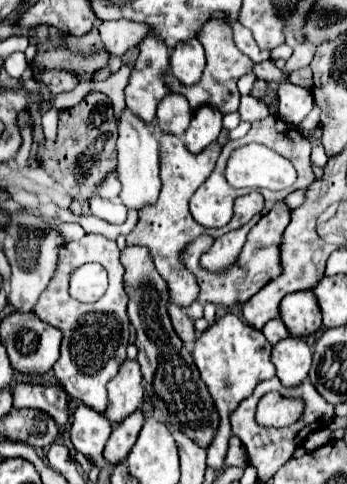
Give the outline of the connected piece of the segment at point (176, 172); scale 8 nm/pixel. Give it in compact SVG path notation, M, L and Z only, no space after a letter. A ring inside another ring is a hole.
M161 134L159 146L161 146L161 182L163 182L163 188L161 188L159 200L153 206L145 206L139 212L139 222L137 222L135 230L131 234L127 234L127 244L137 244L137 246L145 246L145 248L151 250L157 272L169 284L171 300L175 304L179 304L181 308L185 308L193 300L197 300L197 294L199 294L199 286L197 286L197 280L195 280L193 272L189 272L187 266L181 262L181 254L187 248L187 244L191 244L201 234L223 236L223 234L227 234L235 228L241 228L255 214L259 214L263 210L265 198L259 192L249 192L247 198L235 200L235 214L233 214L233 220L227 226L217 228L217 230L215 228L203 228L201 224L197 224L193 220L193 216L189 212L189 200L195 194L195 190L207 180L207 176L211 176L211 172L215 168L215 162L221 154L221 146L217 142L213 142L211 146L205 148L205 152L191 154L185 148L183 140L179 136L173 136L173 134Z

